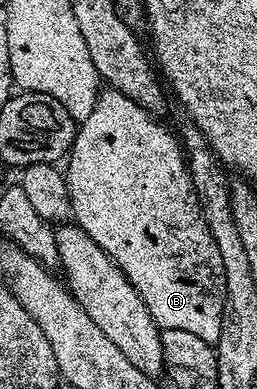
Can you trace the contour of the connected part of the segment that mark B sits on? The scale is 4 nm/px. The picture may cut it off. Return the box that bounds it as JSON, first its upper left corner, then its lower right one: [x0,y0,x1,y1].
[63,87,227,346]

